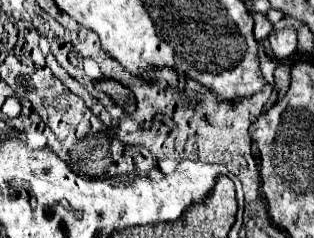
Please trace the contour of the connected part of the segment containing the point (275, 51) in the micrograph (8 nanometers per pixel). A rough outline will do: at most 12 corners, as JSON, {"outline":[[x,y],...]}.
{"outline":[[294,28],[274,30],[268,36],[270,54],[284,60],[296,50]]}

